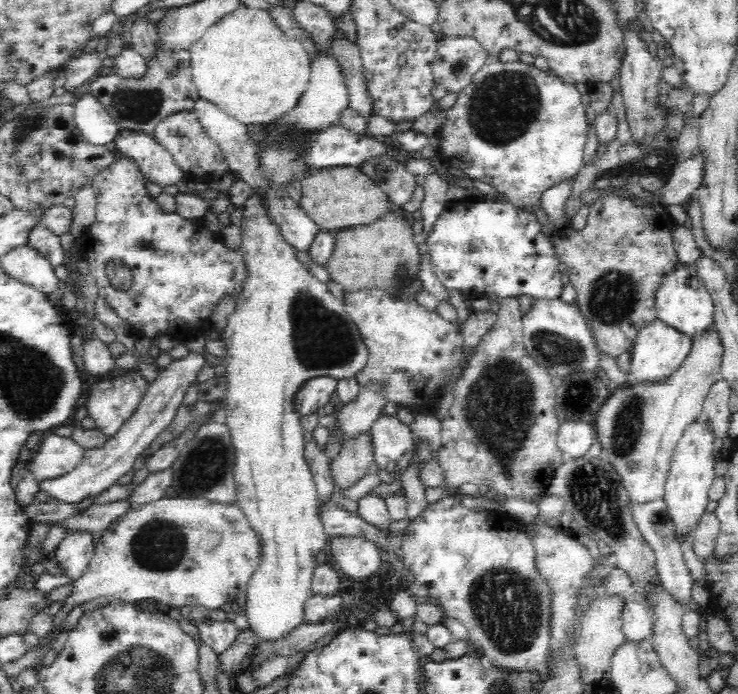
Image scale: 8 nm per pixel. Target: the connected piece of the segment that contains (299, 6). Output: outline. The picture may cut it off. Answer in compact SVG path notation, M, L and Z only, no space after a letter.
M297 1L292 15L300 28L309 34L313 43L324 48L326 44L330 44L332 36L335 35L334 25L324 9L310 2Z

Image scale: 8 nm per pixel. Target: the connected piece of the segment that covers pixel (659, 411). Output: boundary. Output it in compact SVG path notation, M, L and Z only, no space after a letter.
M712 328L706 336L693 340L692 350L686 357L685 363L668 380L661 383L632 382L623 388L614 388L607 401L602 404L594 423L597 440L602 445L602 457L618 471L624 488L635 502L662 499L674 449L686 428L703 418L703 403L709 394L710 387L722 378L720 370L722 352L720 338Z

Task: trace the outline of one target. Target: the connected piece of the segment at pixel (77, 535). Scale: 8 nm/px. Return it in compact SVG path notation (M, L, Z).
M74 530L66 534L55 551L55 560L65 569L65 575L74 581L80 578L95 553L93 532Z

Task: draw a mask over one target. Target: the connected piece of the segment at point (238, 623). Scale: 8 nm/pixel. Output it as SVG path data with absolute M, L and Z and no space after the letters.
M234 614L232 621L228 618L224 621L207 618L204 622L196 623L196 626L202 642L211 646L219 655L230 646L231 642L234 642L238 631L249 627L249 620L246 614Z

